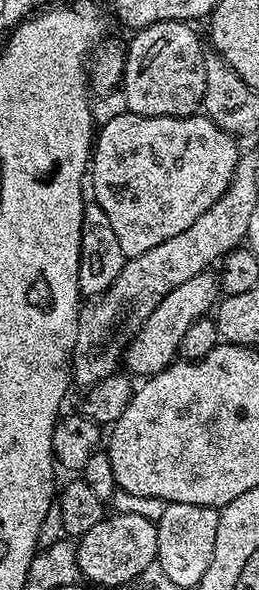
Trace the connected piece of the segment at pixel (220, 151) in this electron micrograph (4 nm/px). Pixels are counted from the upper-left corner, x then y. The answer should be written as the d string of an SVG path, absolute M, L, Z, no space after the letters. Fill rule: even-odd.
M202 112L187 118L122 113L98 127L89 190L109 216L117 244L128 259L157 248L161 240L177 236L177 232L185 232L205 208L213 208L233 180L241 151L235 135L217 128Z

